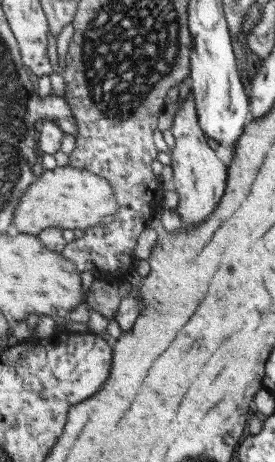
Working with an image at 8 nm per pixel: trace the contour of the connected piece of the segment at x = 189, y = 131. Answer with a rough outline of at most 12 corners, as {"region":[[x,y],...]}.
{"region":[[192,91],[170,129],[175,210],[199,226],[227,189]]}

